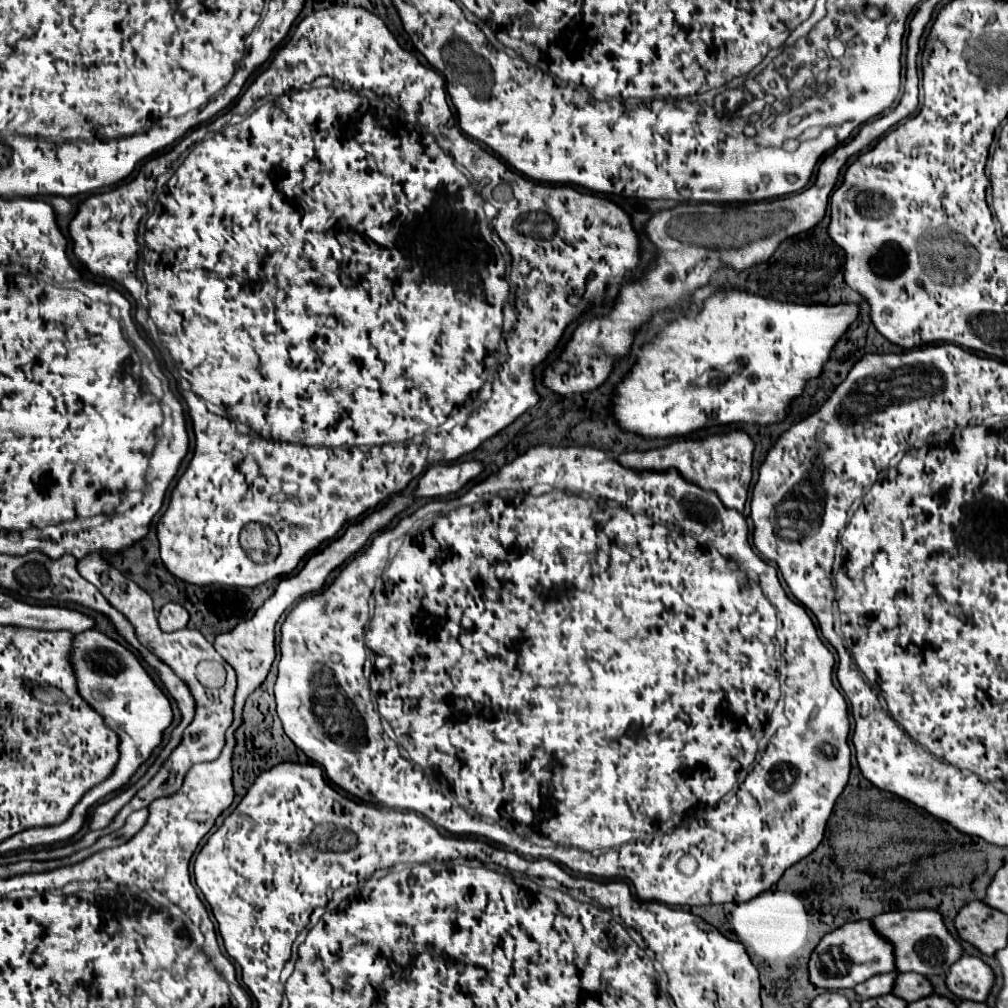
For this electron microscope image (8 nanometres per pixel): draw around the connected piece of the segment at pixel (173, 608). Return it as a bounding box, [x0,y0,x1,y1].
[159,603,189,631]

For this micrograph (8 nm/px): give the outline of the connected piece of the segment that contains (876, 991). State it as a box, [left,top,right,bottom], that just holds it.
[855,971,897,999]

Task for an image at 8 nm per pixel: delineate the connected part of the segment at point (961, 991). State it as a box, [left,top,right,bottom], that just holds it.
[945,955,993,1003]

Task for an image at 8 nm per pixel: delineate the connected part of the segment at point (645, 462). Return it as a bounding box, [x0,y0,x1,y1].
[615,431,753,513]

